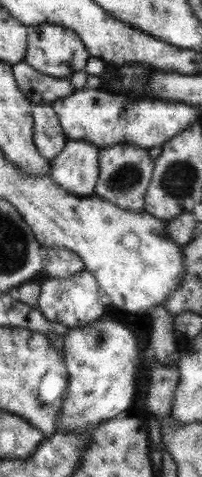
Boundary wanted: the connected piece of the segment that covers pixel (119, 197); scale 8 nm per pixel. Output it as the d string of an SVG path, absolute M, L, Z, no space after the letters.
M112 144L108 148L102 148L99 152L99 177L94 195L126 212L142 212L154 167L155 159L148 154L148 149L138 148L134 144Z

